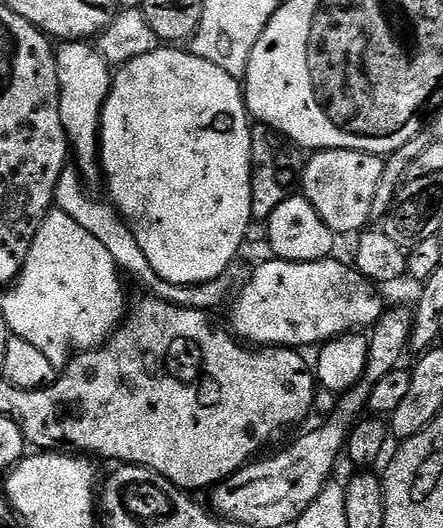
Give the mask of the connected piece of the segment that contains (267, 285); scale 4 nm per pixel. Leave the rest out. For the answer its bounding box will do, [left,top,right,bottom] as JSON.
[229,257,385,349]

